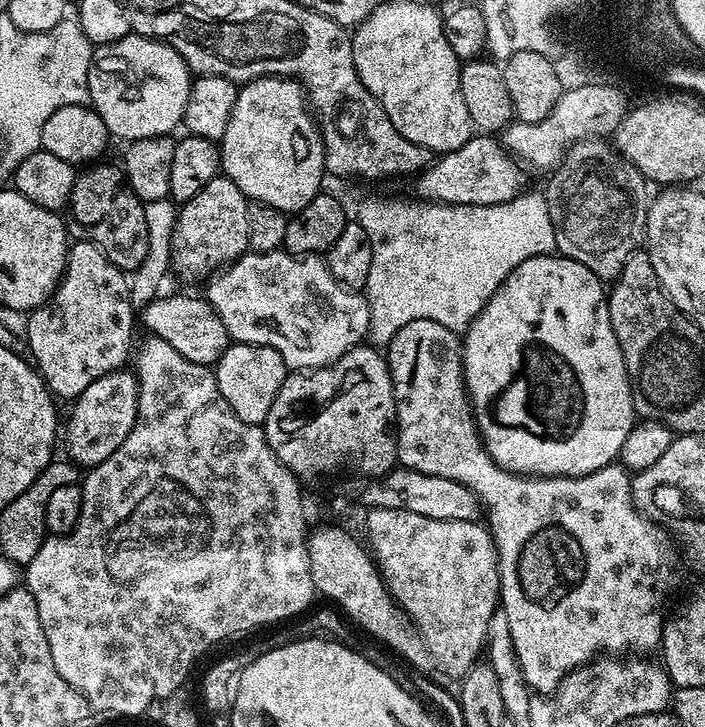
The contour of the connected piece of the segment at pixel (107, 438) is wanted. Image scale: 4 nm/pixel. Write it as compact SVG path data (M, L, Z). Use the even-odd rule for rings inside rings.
M121 370L111 372L98 382L90 382L80 396L75 397L72 414L68 418L68 452L73 464L84 470L97 468L122 442L126 442L126 434L134 430L134 422L138 414L138 394L140 384L136 380L135 371Z

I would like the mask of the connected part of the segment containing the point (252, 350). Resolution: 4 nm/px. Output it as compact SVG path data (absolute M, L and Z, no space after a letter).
M229 343L222 358L214 365L218 390L222 398L226 398L226 406L242 418L247 424L263 425L266 414L270 414L270 406L274 406L274 398L278 398L278 390L282 390L282 382L287 378L289 369L284 365L282 354L270 346L257 344Z

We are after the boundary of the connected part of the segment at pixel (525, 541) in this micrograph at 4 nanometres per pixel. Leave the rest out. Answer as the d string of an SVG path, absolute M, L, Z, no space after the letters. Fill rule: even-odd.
M418 318L418 322L409 322L408 325L402 326L402 330L398 330L398 334L394 334L394 338L386 345L386 359L388 361L388 373L392 379L394 386L394 402L396 403L396 419L394 421L394 431L396 433L396 459L403 467L410 470L418 470L422 474L430 474L438 478L452 478L454 482L460 482L462 486L466 486L474 492L480 499L483 511L486 513L486 527L492 533L492 541L496 547L498 554L498 574L500 575L500 603L499 607L506 612L507 621L510 622L510 633L514 642L514 651L517 655L518 665L522 670L522 678L528 684L528 687L536 694L551 694L556 691L557 686L561 684L570 673L576 668L580 668L584 664L590 664L601 654L652 654L648 652L656 652L660 646L660 639L664 633L664 621L666 619L666 611L664 607L668 604L668 595L672 592L672 587L676 584L676 548L675 543L668 544L670 541L669 533L665 532L660 525L649 520L647 516L642 515L636 509L636 503L632 501L632 476L627 468L619 462L613 462L602 466L602 470L594 470L594 474L589 476L521 476L518 472L507 472L502 466L498 466L494 462L494 458L490 458L488 451L484 449L484 442L480 439L480 432L476 428L476 417L472 414L472 405L468 403L468 390L464 387L464 354L462 351L462 340L457 333L450 331L446 326L438 326L438 322L430 322L426 318Z

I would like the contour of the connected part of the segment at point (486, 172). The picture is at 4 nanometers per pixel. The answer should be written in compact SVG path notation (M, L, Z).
M476 134L461 148L445 152L433 159L423 172L415 177L415 195L424 202L461 204L462 206L494 206L510 202L525 191L525 169L513 160L491 135Z

